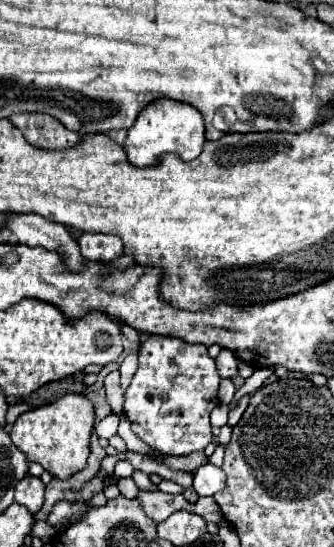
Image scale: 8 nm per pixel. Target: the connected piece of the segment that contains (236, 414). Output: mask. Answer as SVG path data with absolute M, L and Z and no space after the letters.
M242 395L242 397L232 405L232 409L230 409L230 417L228 417L228 425L230 425L230 427L234 427L234 425L240 421L244 409L248 407L248 401L250 401L250 395Z

